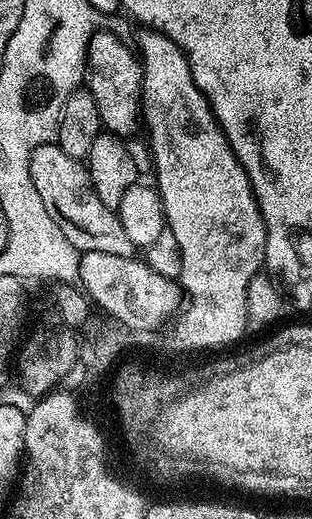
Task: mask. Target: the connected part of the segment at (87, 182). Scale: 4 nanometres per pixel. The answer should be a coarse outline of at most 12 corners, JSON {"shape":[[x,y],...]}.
{"shape":[[56,144],[29,153],[39,200],[77,252],[134,244]]}

